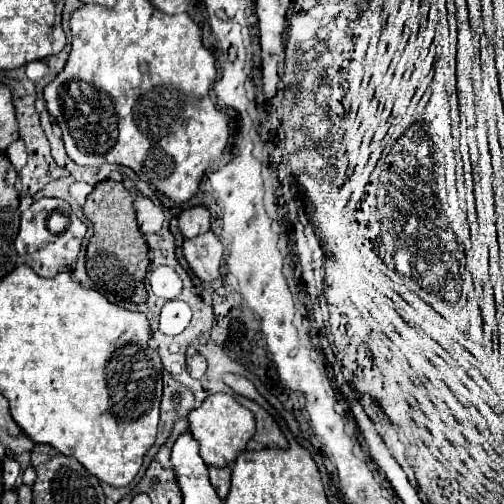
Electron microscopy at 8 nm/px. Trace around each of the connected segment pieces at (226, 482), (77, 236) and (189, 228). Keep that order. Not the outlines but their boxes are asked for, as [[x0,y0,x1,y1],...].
[[210,467,230,499],[16,199,86,277],[178,205,210,239]]

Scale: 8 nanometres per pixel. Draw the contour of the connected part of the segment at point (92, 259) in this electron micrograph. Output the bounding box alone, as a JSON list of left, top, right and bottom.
[84,181,150,303]

